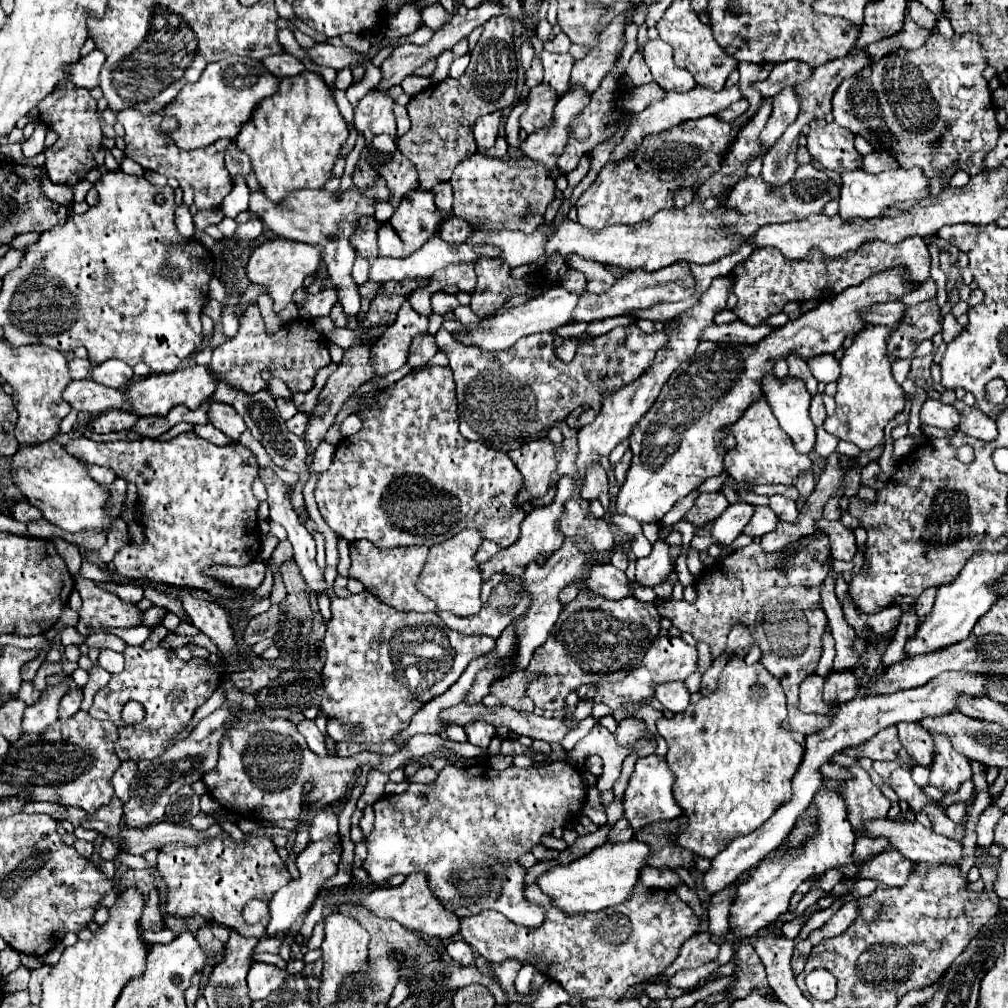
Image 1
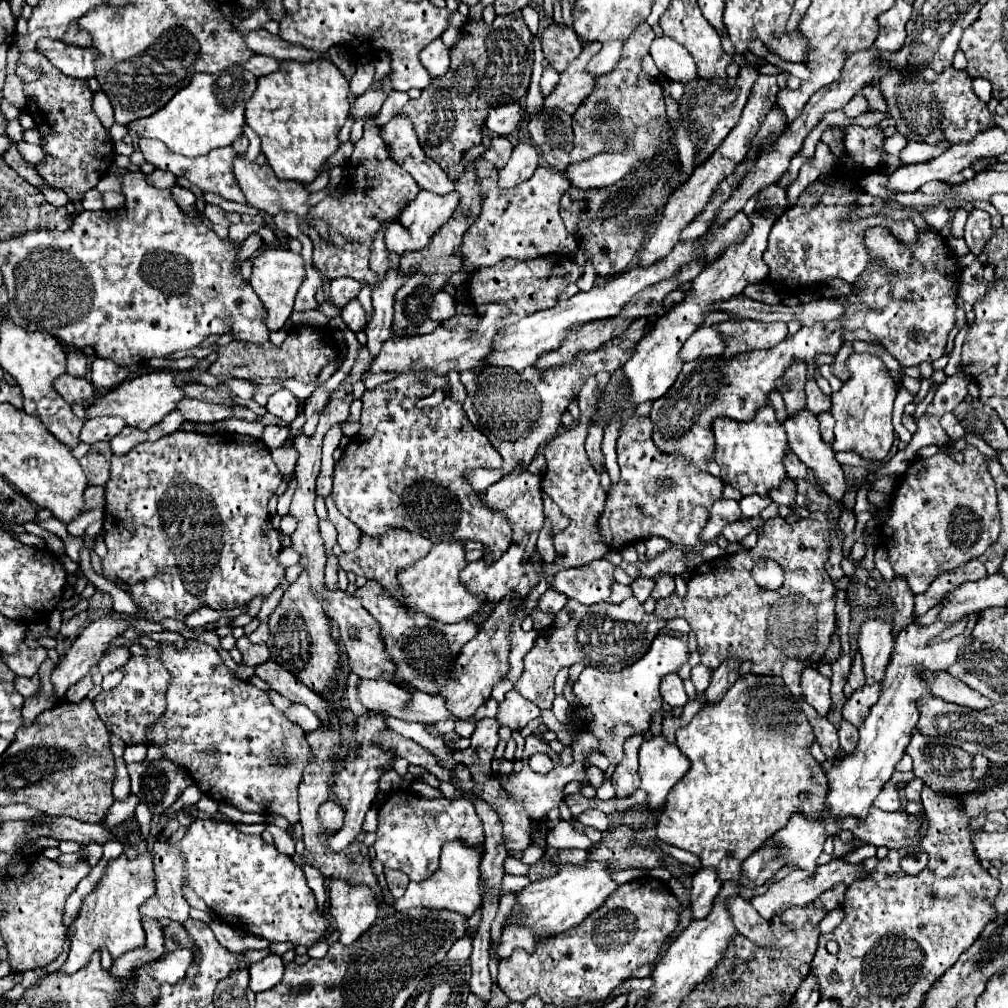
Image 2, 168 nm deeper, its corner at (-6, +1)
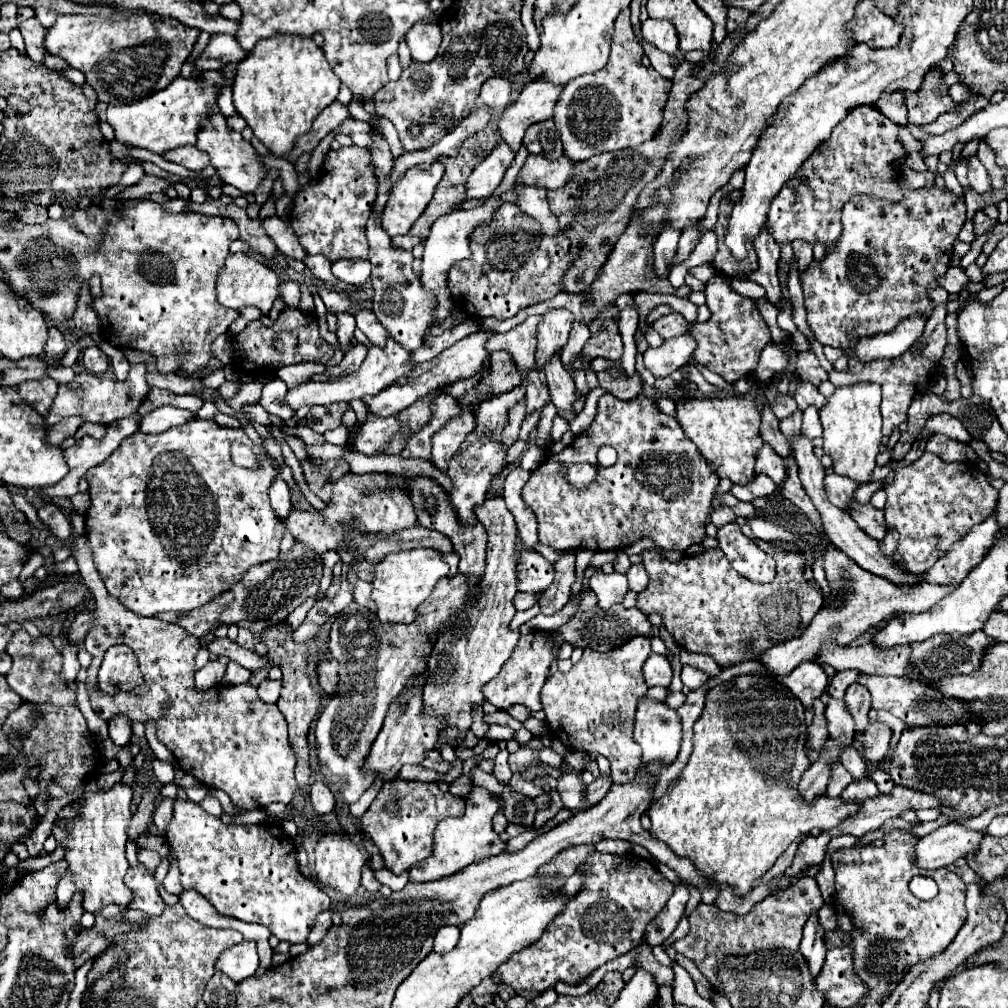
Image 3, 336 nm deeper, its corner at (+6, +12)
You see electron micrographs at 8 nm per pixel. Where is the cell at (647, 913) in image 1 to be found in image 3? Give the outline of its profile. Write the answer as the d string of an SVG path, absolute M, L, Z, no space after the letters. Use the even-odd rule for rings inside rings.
M592 852L582 866L576 870L578 874L586 874L588 878L582 882L582 888L570 902L564 906L560 916L548 924L548 928L542 932L542 936L528 948L512 954L508 962L500 964L500 974L506 984L514 988L518 996L524 996L526 1000L534 1000L538 994L542 994L546 988L554 986L556 982L566 984L580 984L584 978L588 978L596 968L600 968L604 962L618 958L626 954L628 950L636 948L644 938L644 928L648 922L652 922L658 912L666 906L668 898L674 894L674 884L662 876L662 872L648 860L636 856L636 854L598 854Z

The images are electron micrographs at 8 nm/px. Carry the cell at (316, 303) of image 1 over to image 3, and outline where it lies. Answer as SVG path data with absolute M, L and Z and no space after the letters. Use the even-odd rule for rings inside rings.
M356 258L356 260L336 260L332 264L332 274L346 284L362 286L370 278L370 264L368 264L368 260L360 260L360 258Z

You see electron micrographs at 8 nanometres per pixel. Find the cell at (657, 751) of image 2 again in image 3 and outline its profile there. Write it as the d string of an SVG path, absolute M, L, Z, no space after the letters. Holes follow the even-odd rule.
M648 696L638 700L634 740L642 746L642 760L670 764L676 760L680 742L682 742L682 726L680 716L666 702L650 700Z

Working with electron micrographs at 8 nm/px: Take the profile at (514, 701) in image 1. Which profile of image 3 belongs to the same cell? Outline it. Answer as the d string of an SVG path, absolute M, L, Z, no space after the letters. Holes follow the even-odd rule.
M498 710L494 714L486 714L484 722L486 724L502 724L502 726L508 726L512 730L520 730L522 728L522 724L518 720L514 720L506 710Z

